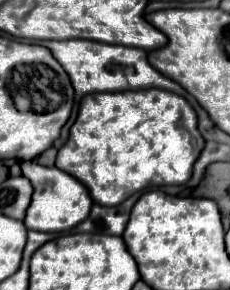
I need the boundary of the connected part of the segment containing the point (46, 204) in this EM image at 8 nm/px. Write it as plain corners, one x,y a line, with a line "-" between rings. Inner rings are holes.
23,162
21,170
23,170
23,176
27,176
33,182
33,202
29,204
27,216
23,220
29,230
59,234
75,228
89,216
93,200
89,198
89,192
85,190
85,186
77,182
77,178
73,178
71,174
65,174
55,166
47,168
35,162

